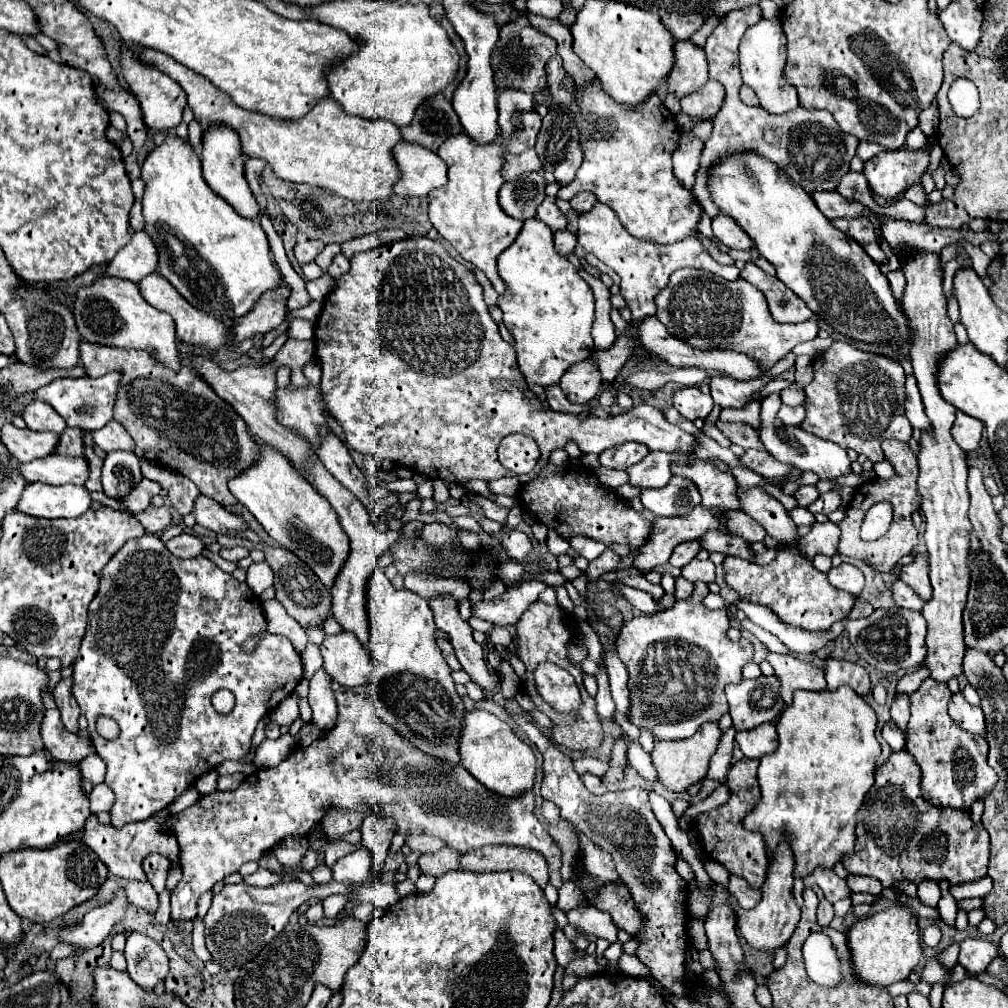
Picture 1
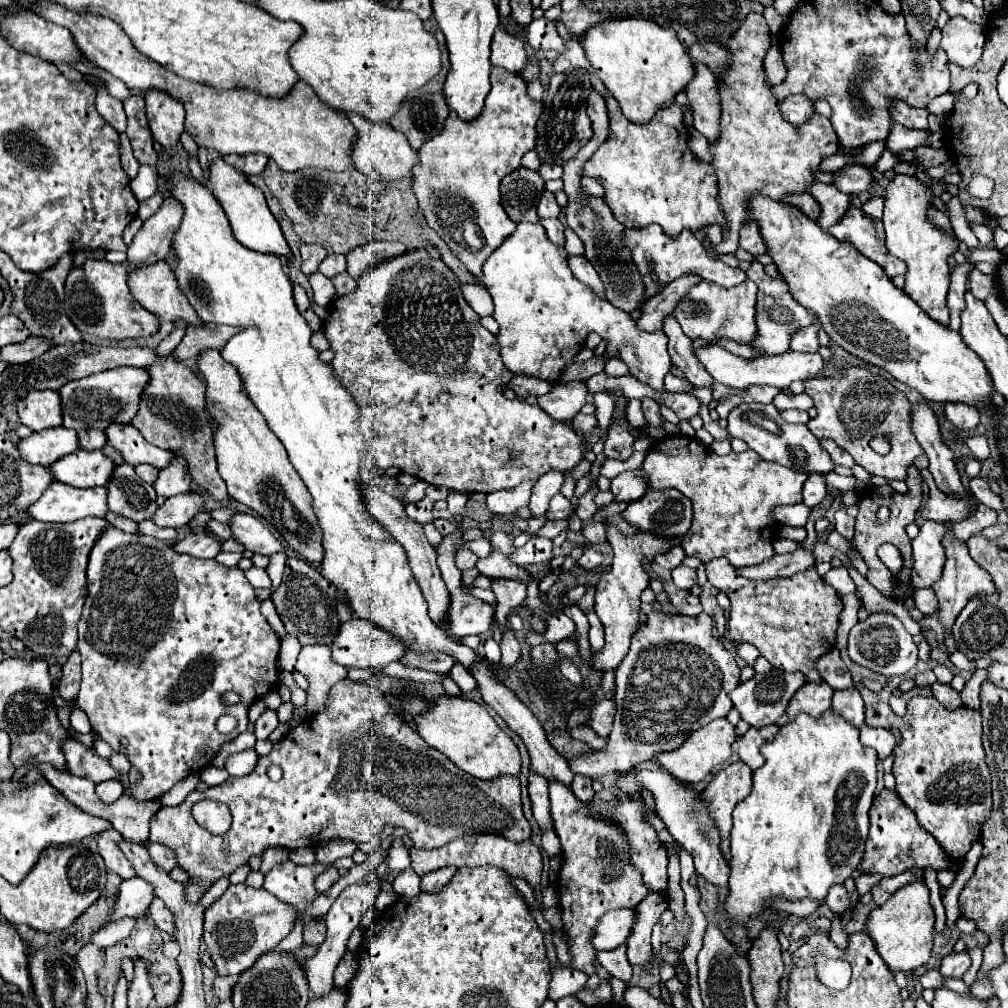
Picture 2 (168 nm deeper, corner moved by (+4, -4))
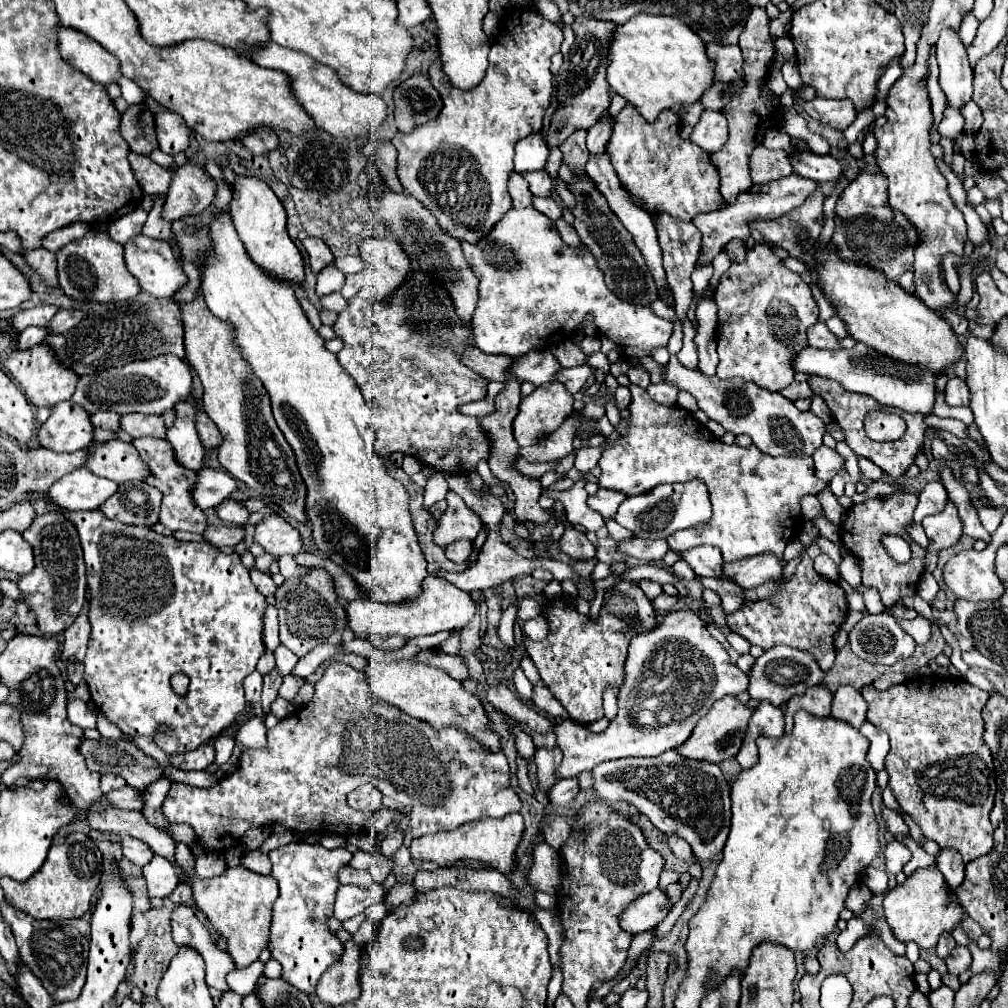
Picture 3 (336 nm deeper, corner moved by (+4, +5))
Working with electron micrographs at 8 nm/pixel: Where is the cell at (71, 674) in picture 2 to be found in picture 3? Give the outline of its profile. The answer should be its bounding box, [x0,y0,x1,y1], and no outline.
[60,601,90,663]

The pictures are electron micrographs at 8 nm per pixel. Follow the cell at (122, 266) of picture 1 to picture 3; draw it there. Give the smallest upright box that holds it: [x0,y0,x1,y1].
[162,163,216,221]

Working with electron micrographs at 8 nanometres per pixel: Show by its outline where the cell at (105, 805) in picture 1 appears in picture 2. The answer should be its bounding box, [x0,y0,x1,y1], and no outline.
[96,780,122,804]

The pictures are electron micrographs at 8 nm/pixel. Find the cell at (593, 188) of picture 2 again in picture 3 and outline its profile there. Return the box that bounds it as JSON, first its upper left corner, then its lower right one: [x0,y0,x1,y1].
[588,117,612,155]

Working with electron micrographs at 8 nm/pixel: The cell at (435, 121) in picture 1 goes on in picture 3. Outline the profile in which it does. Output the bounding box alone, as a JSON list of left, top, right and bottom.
[394,75,442,133]

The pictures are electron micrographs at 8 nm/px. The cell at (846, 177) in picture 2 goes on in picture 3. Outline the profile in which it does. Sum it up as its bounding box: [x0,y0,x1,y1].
[792,151,842,183]

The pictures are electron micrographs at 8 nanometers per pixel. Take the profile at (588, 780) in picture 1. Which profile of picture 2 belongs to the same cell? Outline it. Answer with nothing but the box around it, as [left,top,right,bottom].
[570,776,594,804]

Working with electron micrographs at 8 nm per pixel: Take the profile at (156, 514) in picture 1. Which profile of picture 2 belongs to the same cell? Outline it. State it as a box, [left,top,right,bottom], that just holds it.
[154,492,206,528]

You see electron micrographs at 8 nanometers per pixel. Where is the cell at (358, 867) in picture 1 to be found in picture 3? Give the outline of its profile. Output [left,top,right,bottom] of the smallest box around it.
[270,841,352,997]

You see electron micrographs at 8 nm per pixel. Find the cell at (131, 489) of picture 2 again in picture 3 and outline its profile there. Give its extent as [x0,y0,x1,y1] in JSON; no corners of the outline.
[100,483,162,527]

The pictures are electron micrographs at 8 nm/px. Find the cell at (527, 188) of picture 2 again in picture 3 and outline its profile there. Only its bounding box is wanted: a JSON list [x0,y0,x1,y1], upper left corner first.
[508,173,532,209]

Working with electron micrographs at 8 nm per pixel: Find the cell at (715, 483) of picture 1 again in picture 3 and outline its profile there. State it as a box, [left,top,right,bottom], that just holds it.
[598,385,826,561]

